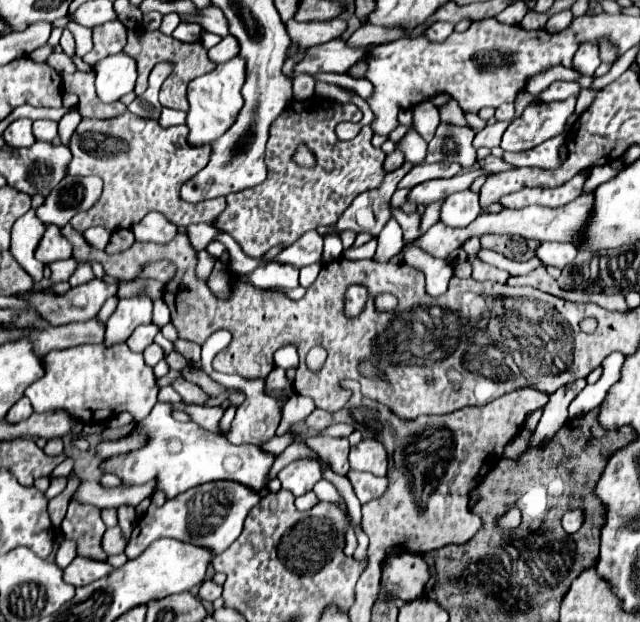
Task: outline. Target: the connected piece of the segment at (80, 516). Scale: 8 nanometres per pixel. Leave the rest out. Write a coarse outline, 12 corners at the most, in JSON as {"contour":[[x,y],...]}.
{"contour":[[76,499],[62,521],[78,555],[106,561],[100,509]]}

